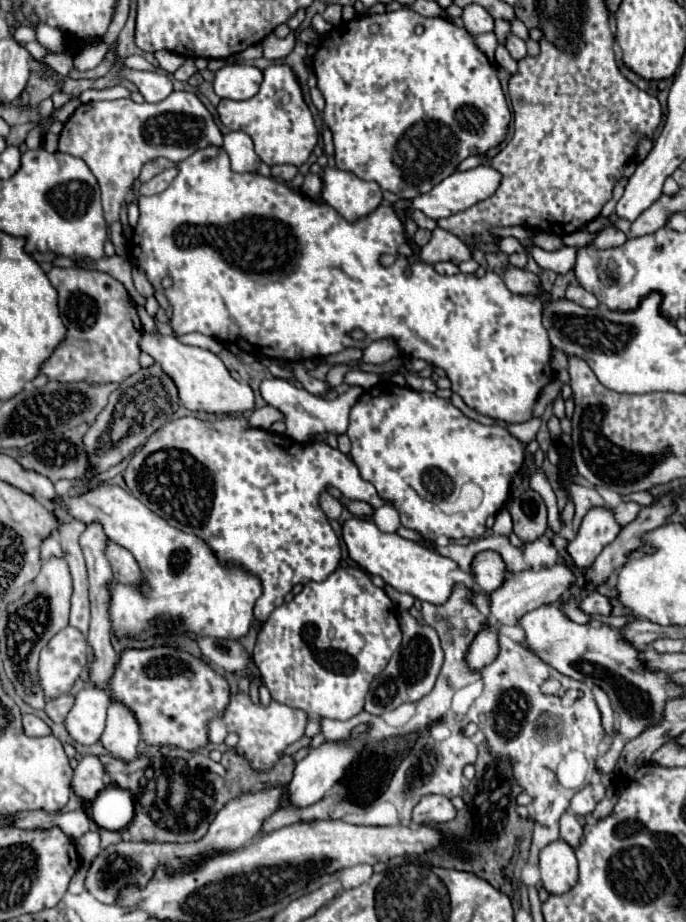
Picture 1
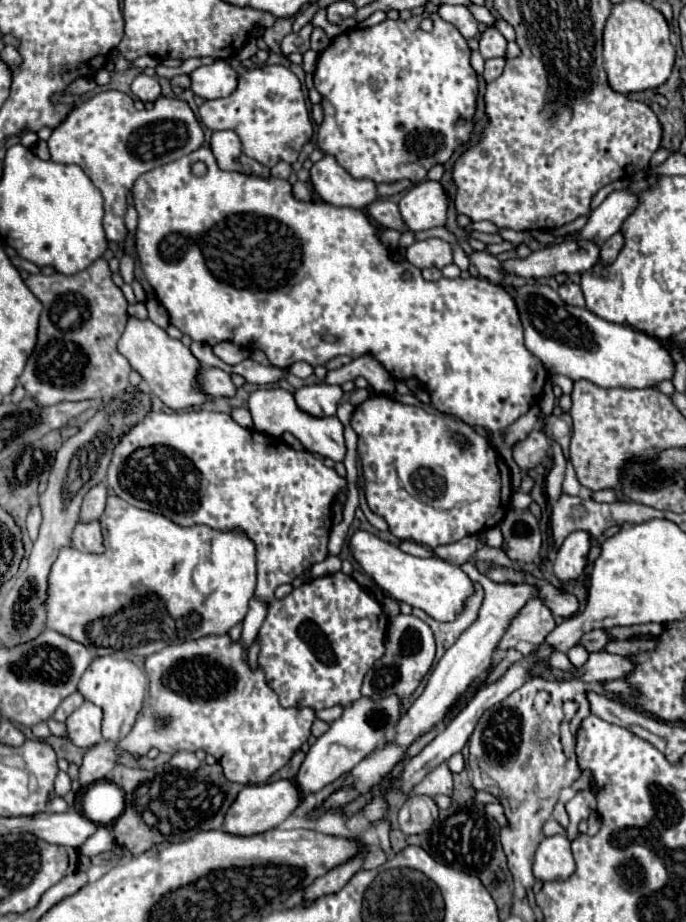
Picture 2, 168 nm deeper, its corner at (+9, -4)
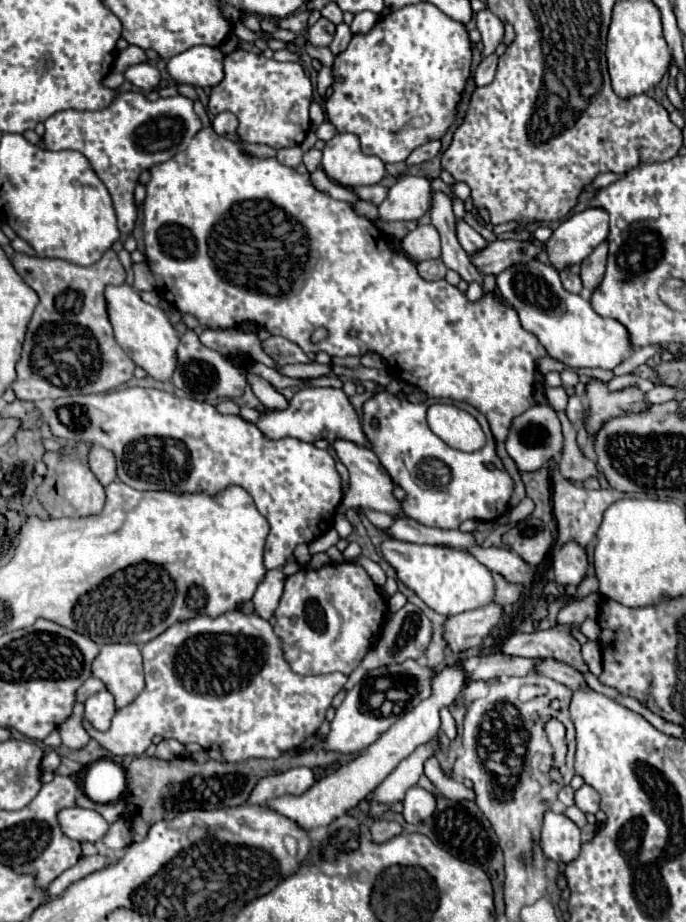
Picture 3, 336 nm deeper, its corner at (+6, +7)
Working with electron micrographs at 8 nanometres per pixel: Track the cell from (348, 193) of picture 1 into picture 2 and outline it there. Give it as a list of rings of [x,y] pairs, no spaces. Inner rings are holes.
[[[323,156],[313,164],[311,186],[323,202],[333,206],[363,210],[377,198],[377,188],[371,180],[353,180],[333,156]]]

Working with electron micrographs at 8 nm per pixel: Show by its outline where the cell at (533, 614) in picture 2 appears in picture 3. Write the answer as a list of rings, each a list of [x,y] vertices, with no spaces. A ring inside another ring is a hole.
[[[486,605],[482,609],[452,615],[444,623],[444,641],[450,651],[460,653],[482,645],[488,631],[500,623],[502,607]]]

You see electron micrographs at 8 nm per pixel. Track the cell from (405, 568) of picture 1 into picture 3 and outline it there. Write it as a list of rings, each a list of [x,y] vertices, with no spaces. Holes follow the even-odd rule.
[[[386,539],[382,543],[382,553],[384,559],[396,569],[398,579],[436,613],[450,617],[494,603],[496,587],[492,571],[488,571],[480,561],[476,561],[476,557],[472,557],[472,553],[468,551]]]

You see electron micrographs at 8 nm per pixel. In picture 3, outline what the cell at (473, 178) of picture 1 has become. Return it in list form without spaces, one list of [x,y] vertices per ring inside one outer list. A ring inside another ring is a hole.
[[[400,175],[394,185],[388,187],[388,197],[380,203],[382,221],[418,221],[430,209],[430,181],[426,177]]]

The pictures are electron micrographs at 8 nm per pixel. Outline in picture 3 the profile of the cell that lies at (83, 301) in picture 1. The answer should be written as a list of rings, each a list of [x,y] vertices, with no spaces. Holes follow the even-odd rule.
[[[112,249],[106,251],[100,261],[96,261],[94,265],[88,265],[88,267],[74,265],[74,263],[62,261],[62,259],[30,257],[26,253],[14,253],[12,265],[18,271],[18,275],[26,281],[26,285],[32,287],[36,291],[36,295],[40,297],[40,303],[36,305],[36,311],[34,311],[32,321],[28,325],[26,341],[22,345],[22,357],[16,365],[18,377],[12,383],[16,399],[42,401],[42,399],[58,399],[64,395],[106,393],[106,391],[112,391],[114,387],[132,379],[136,365],[116,343],[114,333],[112,333],[112,325],[110,325],[108,313],[106,313],[106,301],[104,301],[104,287],[110,283],[110,279],[126,279],[126,269],[122,267],[116,251],[112,251]],[[44,323],[60,323],[62,331],[54,333],[52,341],[42,339],[40,329]]]

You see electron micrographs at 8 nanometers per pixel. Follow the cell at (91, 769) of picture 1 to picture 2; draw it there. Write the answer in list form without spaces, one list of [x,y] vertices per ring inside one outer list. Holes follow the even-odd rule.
[[[227,634],[167,646],[147,656],[145,670],[151,678],[151,694],[143,712],[129,736],[119,744],[101,740],[85,752],[77,782],[89,786],[97,780],[105,780],[119,752],[145,756],[149,748],[155,746],[169,754],[179,750],[203,750],[217,758],[227,780],[265,784],[271,774],[283,768],[293,752],[307,742],[315,712],[311,708],[283,708],[277,694],[267,686],[263,672],[251,672],[243,656],[241,642],[233,644]],[[157,718],[169,718],[169,722],[157,726]]]

